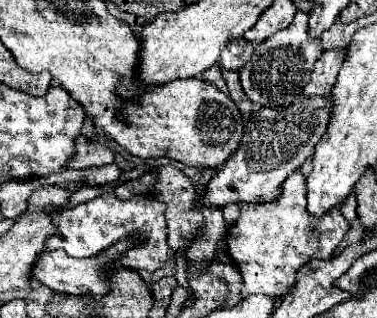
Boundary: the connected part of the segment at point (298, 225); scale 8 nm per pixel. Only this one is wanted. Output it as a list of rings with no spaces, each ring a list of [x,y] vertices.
[[[302,171],[292,173],[284,185],[280,199],[266,205],[240,203],[240,219],[228,229],[228,253],[242,273],[242,297],[262,293],[272,299],[284,297],[296,285],[296,273],[312,259],[328,261],[350,223],[342,217],[340,207],[330,209],[320,221],[306,213],[306,179]]]

